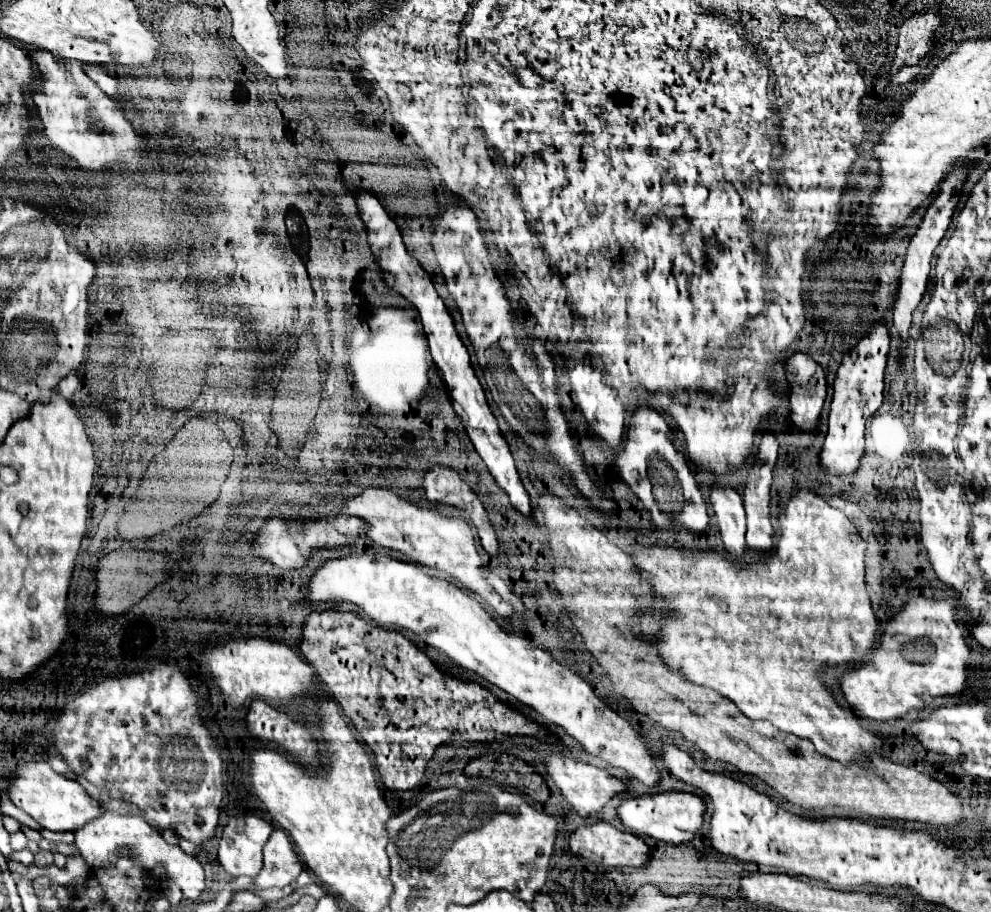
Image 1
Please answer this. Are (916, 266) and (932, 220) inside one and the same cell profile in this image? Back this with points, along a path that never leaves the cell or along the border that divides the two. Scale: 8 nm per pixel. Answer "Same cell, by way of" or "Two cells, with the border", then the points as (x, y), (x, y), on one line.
Same cell, by way of (917, 243)

